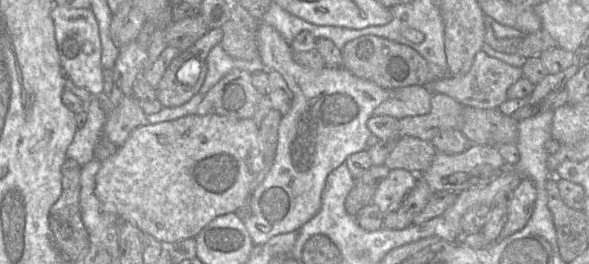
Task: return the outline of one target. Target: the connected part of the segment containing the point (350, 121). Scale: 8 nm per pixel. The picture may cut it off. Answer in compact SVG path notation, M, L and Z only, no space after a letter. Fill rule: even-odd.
M260 22L257 37L259 57L265 69L280 73L294 95L290 111L279 124L273 164L263 181L251 192L242 211L242 221L253 244L262 245L273 236L298 231L318 213L330 172L346 163L351 154L368 149L368 139L372 133L367 121L373 116L374 109L390 96L390 90L353 75L345 67L324 67L320 70L302 67L293 60L290 44L275 28L265 23Z

